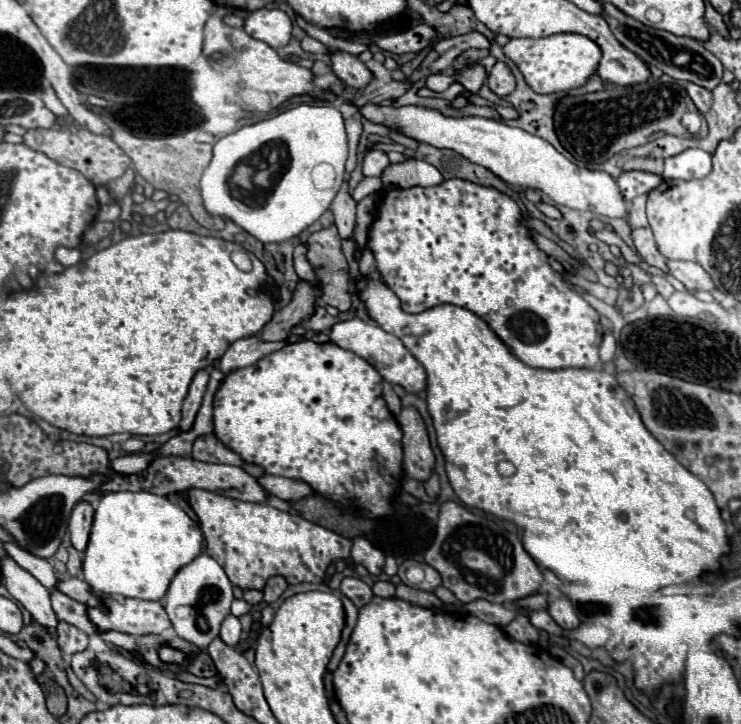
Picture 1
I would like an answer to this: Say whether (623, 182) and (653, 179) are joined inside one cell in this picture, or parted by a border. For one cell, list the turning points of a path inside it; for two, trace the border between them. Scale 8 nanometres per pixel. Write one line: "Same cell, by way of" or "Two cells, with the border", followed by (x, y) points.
Same cell, by way of (632, 174)

